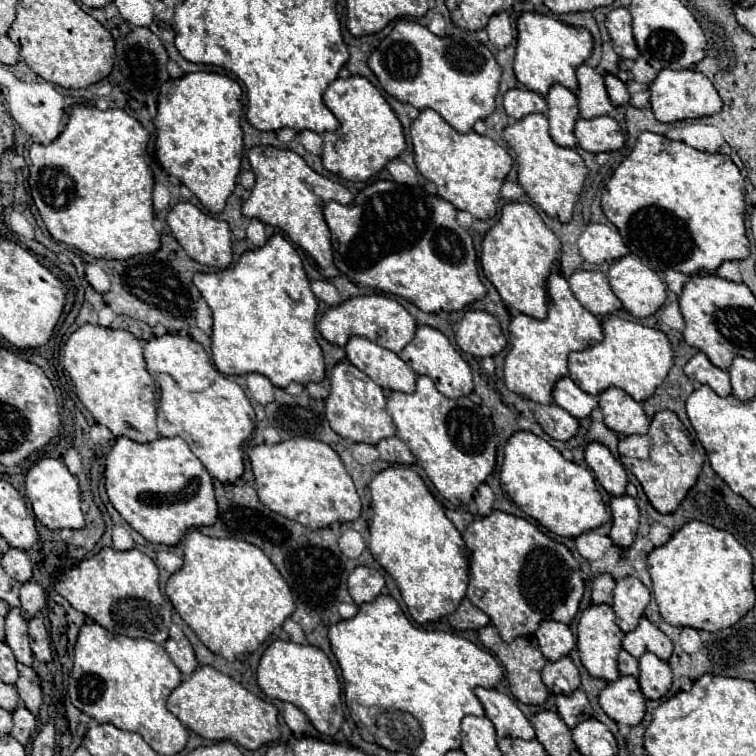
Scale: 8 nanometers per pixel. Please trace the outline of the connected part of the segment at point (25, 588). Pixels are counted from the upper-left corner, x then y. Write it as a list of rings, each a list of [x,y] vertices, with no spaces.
[[[28,581],[20,587],[20,601],[22,601],[22,617],[26,621],[30,621],[44,605],[46,605],[46,599],[44,599],[44,591],[38,583],[34,581]]]

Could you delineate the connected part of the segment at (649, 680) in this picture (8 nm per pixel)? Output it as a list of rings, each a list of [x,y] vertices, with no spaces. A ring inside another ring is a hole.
[[[644,653],[640,659],[640,677],[638,683],[642,687],[644,697],[660,699],[668,693],[672,685],[672,671],[666,661],[658,659],[654,653]]]

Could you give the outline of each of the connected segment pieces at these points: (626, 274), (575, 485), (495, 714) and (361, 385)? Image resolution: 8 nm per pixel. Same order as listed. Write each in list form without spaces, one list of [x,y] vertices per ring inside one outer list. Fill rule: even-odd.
[[[630,255],[618,259],[610,267],[608,281],[624,309],[638,319],[656,313],[666,301],[666,285],[662,279],[650,267]]]
[[[516,431],[508,439],[500,483],[526,515],[560,537],[578,537],[608,521],[608,513],[592,473],[586,467],[566,461],[558,449],[530,431]]]
[[[476,687],[474,693],[484,705],[486,715],[494,723],[496,735],[500,739],[502,737],[520,737],[526,741],[534,739],[534,729],[530,721],[524,717],[524,713],[516,707],[516,703],[508,695],[484,687]]]
[[[336,363],[330,373],[330,395],[326,399],[326,419],[330,427],[346,439],[356,443],[376,445],[380,439],[394,437],[396,427],[386,411],[386,395],[366,373],[356,369],[352,363]]]

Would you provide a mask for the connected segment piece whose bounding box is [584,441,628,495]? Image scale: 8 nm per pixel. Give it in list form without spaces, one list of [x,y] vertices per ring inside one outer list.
[[[588,443],[584,451],[586,465],[594,471],[596,479],[600,485],[610,493],[610,495],[624,495],[626,491],[626,471],[624,467],[616,461],[616,457],[610,453],[610,449],[602,443]]]

